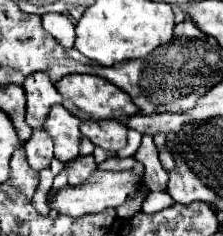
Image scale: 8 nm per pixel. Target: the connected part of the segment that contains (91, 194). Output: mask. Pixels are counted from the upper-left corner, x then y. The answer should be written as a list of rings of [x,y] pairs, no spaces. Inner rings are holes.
[[[94,171],[90,175],[90,179],[82,185],[66,185],[62,189],[58,189],[58,193],[54,197],[48,197],[48,205],[52,209],[56,209],[58,213],[70,215],[70,217],[80,217],[80,215],[88,215],[88,213],[100,213],[108,207],[118,207],[122,205],[126,199],[134,197],[138,193],[138,185],[140,185],[140,177],[134,171],[122,171],[122,173],[114,173],[114,171]]]

